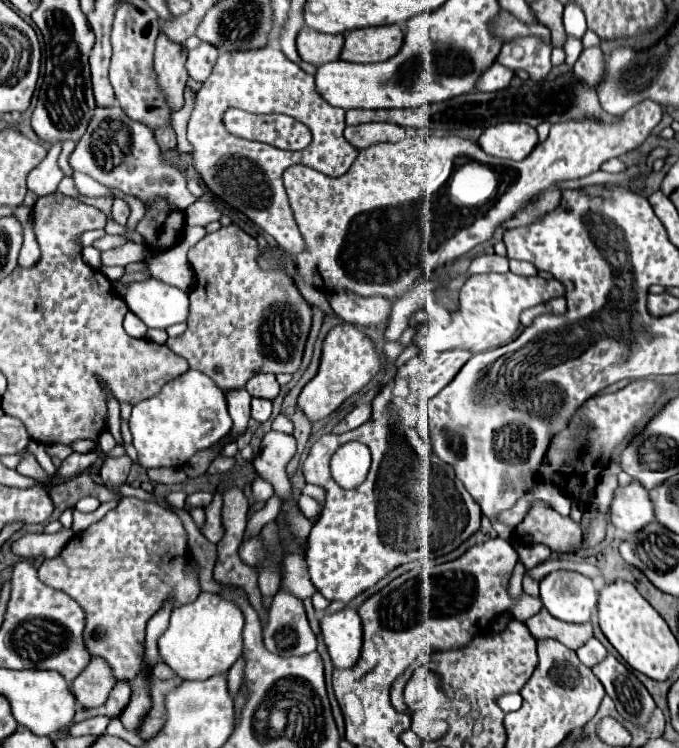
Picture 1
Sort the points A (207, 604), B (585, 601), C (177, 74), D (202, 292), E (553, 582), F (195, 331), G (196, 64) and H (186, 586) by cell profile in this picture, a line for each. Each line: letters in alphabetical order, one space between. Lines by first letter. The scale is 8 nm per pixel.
A
B E
C
D F
G
H

